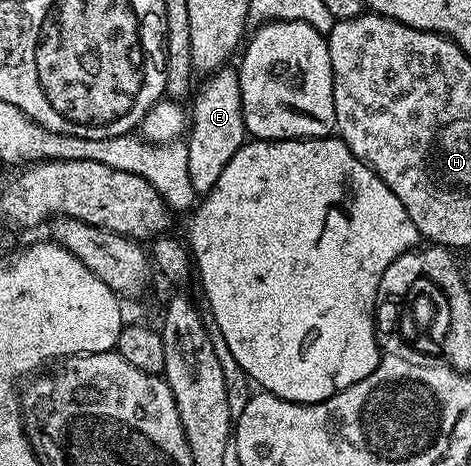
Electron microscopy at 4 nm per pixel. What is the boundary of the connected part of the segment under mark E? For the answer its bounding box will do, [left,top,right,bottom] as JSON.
[186,68,246,196]

